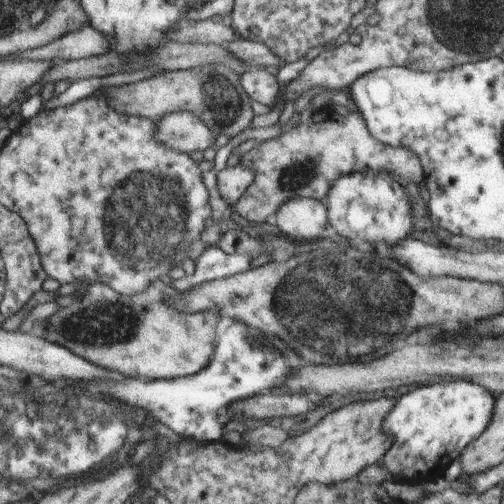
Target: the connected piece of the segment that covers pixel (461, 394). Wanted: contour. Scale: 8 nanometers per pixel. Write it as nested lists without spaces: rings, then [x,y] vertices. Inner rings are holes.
[[[443,381],[420,385],[416,390],[398,398],[394,410],[388,414],[383,429],[393,436],[395,443],[379,463],[388,469],[389,478],[410,484],[442,475],[444,470],[487,430],[494,418],[495,400],[496,397],[488,389],[468,381]]]

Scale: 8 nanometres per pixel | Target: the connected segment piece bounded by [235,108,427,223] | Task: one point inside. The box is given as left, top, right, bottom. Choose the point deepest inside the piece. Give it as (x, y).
(303, 162)

